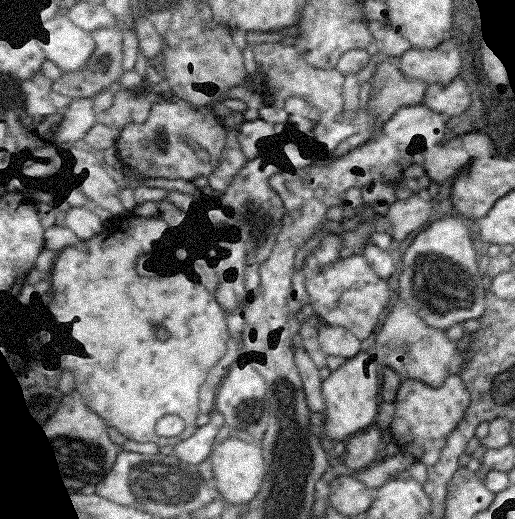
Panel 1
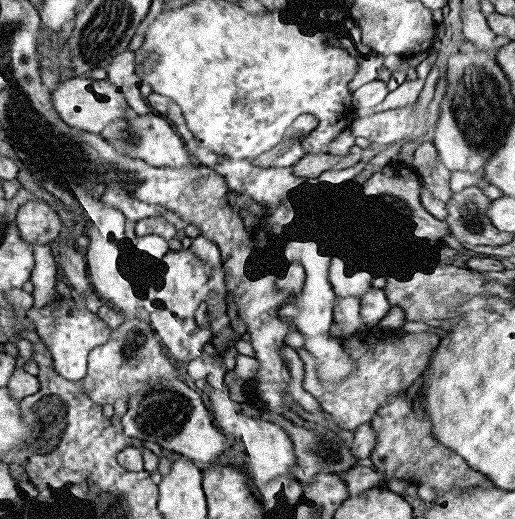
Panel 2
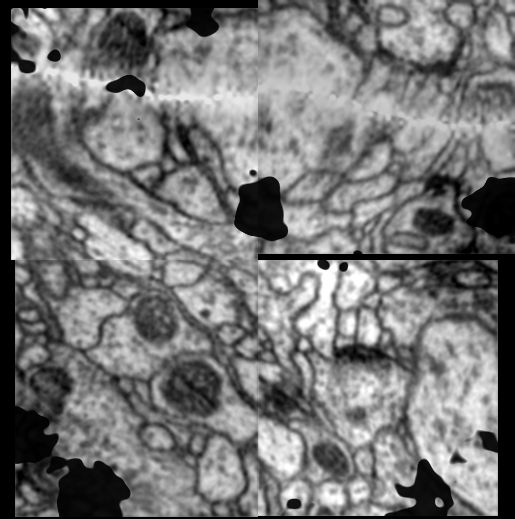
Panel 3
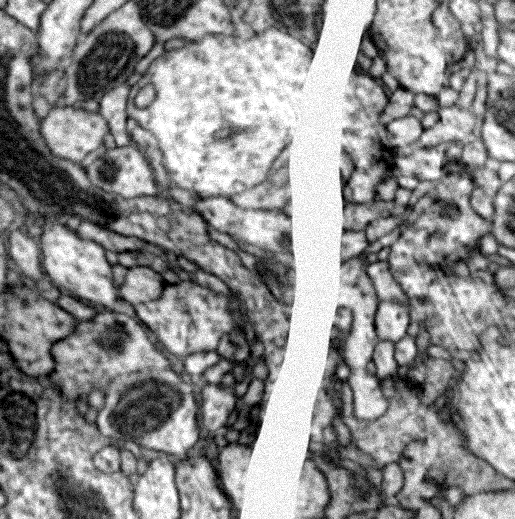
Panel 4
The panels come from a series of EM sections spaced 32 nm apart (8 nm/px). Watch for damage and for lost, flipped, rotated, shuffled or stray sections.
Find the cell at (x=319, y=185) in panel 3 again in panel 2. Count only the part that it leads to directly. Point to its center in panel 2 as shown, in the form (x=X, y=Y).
(x=285, y=154)

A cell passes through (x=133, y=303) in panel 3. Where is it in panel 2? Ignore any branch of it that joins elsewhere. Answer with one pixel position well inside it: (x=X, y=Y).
(x=133, y=353)

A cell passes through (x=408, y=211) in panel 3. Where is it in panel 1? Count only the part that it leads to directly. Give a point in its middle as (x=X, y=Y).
(x=173, y=118)

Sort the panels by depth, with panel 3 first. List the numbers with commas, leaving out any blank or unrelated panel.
3, 2, 4, 1

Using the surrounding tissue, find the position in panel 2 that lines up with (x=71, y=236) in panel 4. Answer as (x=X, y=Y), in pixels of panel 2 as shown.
(x=94, y=207)

